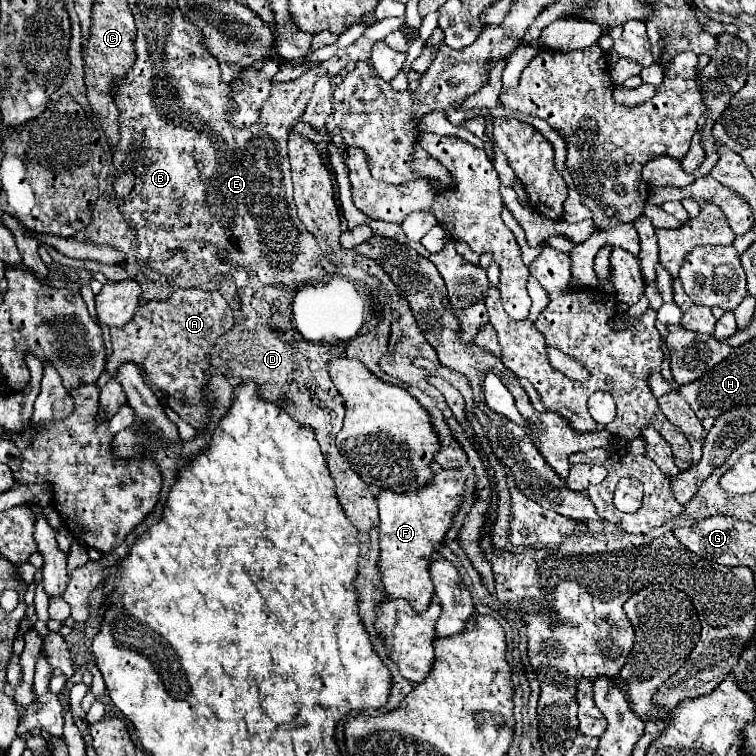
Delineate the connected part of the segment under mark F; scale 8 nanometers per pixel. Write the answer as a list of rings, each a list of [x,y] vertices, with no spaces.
[[[439,469],[433,481],[413,493],[379,491],[375,497],[379,509],[379,573],[381,587],[389,597],[409,601],[413,611],[421,613],[429,607],[433,597],[433,583],[427,573],[431,553],[437,543],[443,543],[447,529],[453,523],[453,513],[459,509],[463,497],[465,477],[457,469]]]

